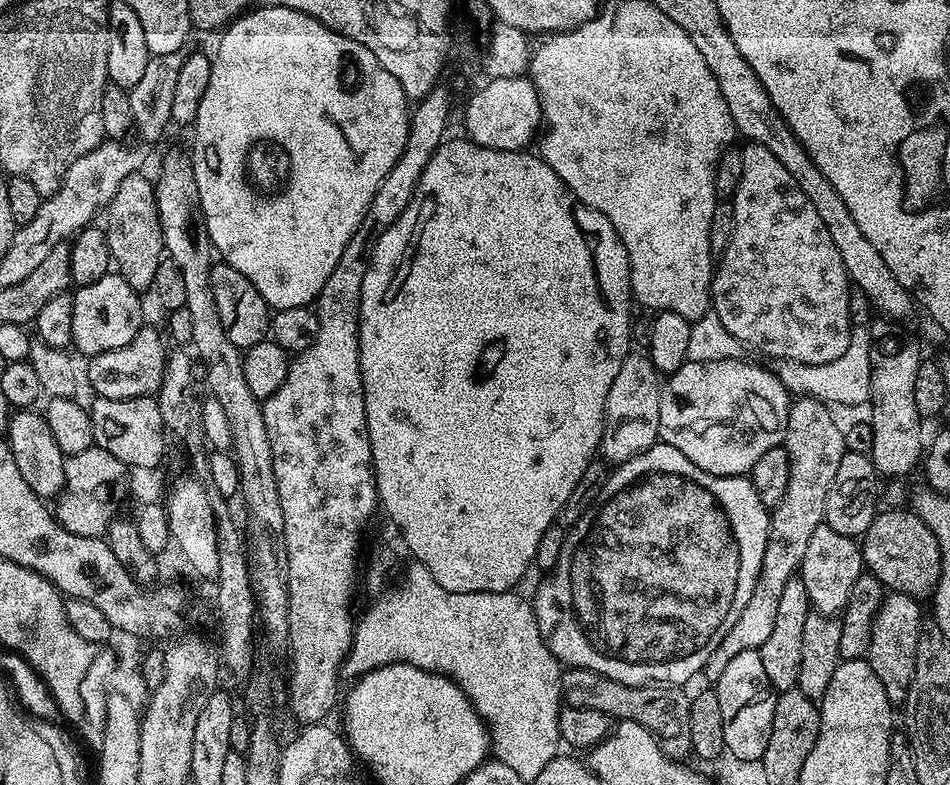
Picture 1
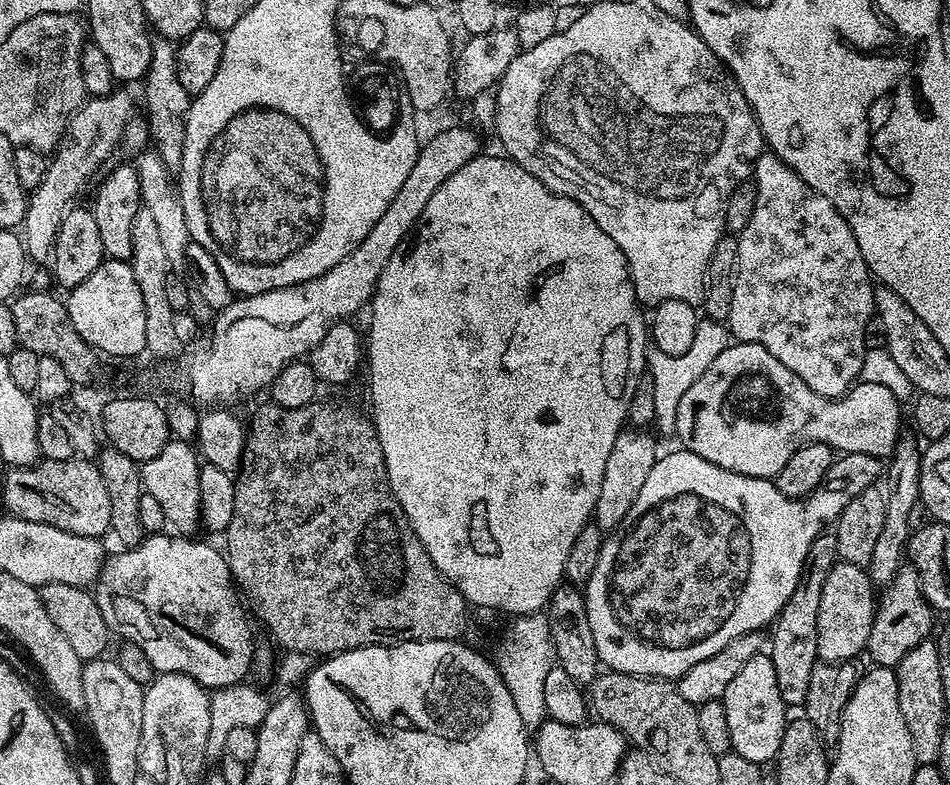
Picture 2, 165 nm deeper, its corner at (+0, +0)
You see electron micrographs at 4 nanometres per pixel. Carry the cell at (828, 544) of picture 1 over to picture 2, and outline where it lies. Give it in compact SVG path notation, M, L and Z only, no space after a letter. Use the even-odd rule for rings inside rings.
M843 562L835 564L826 578L826 586L822 586L822 606L818 606L817 657L826 664L855 661L856 655L867 649L877 603L872 580L865 569Z

